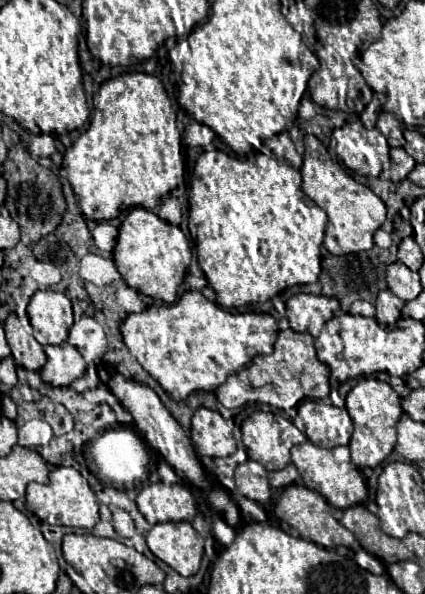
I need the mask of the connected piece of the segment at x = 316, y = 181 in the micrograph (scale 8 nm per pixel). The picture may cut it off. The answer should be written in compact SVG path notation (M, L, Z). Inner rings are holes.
M306 145L304 165L300 167L302 185L300 189L314 199L318 207L322 207L328 215L328 227L324 237L324 247L332 255L348 255L358 251L368 251L374 241L372 235L382 227L386 219L386 205L378 195L374 195L366 185L354 181L340 163L334 163L324 147L310 149Z

